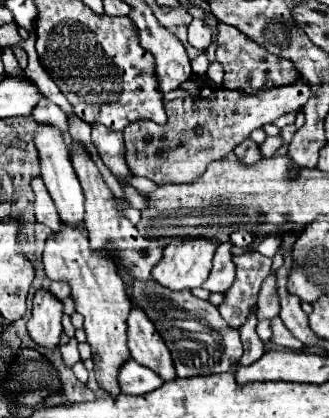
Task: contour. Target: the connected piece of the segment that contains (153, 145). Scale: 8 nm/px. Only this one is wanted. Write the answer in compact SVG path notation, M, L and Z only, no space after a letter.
M299 77L291 85L259 91L259 95L219 89L209 99L179 97L165 104L167 125L159 127L149 121L135 121L123 131L127 167L133 175L143 175L157 185L191 183L211 161L219 161L231 153L243 139L249 137L251 131L263 127L265 123L273 123L285 113L301 111L311 95L311 85Z

